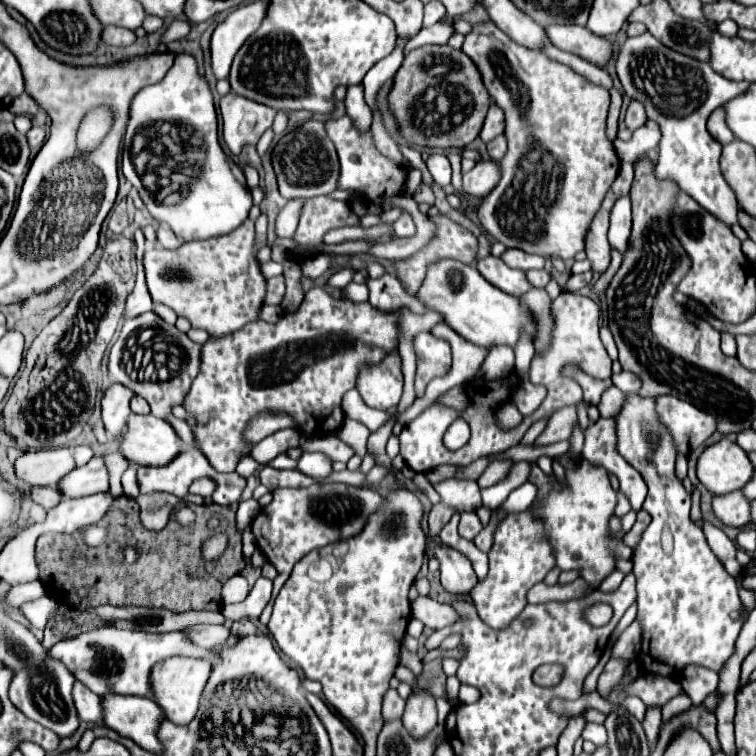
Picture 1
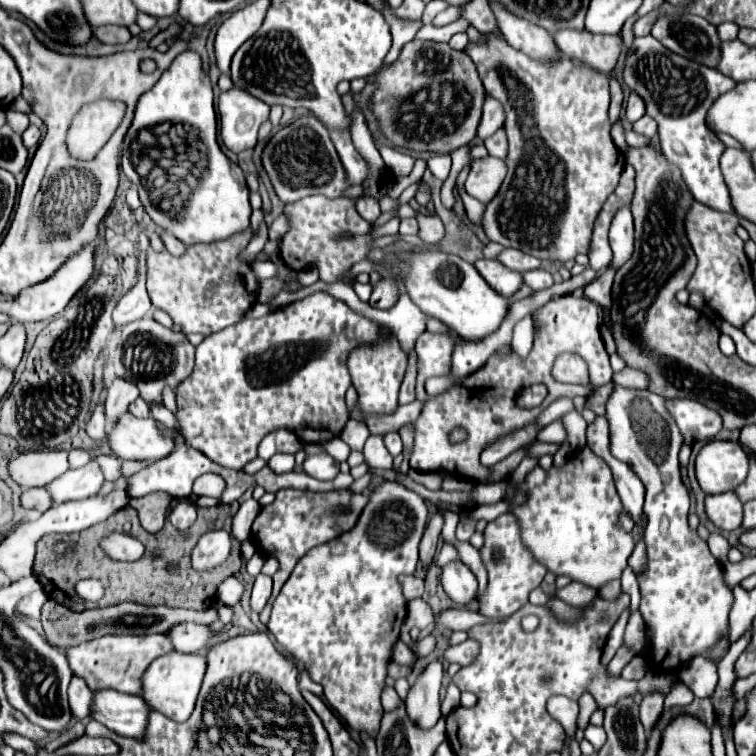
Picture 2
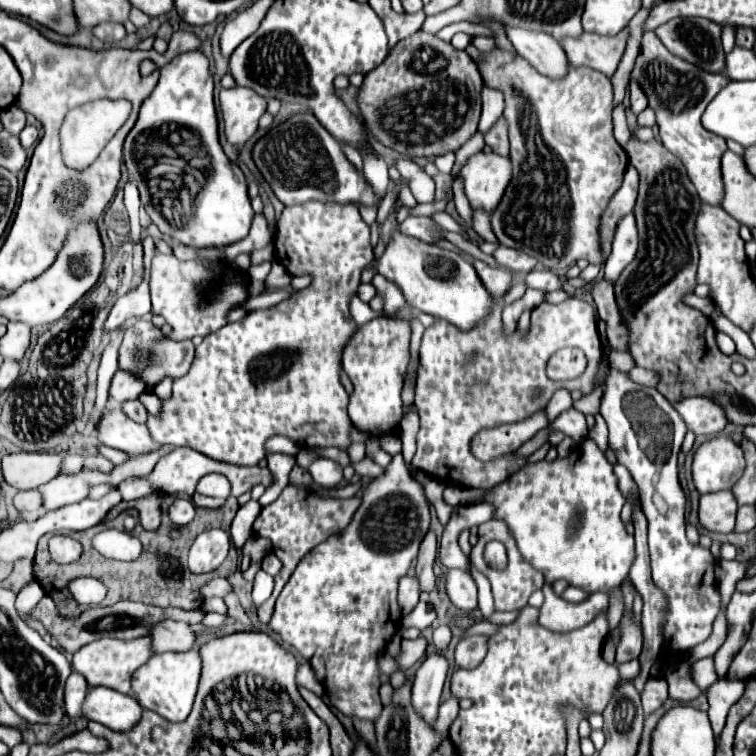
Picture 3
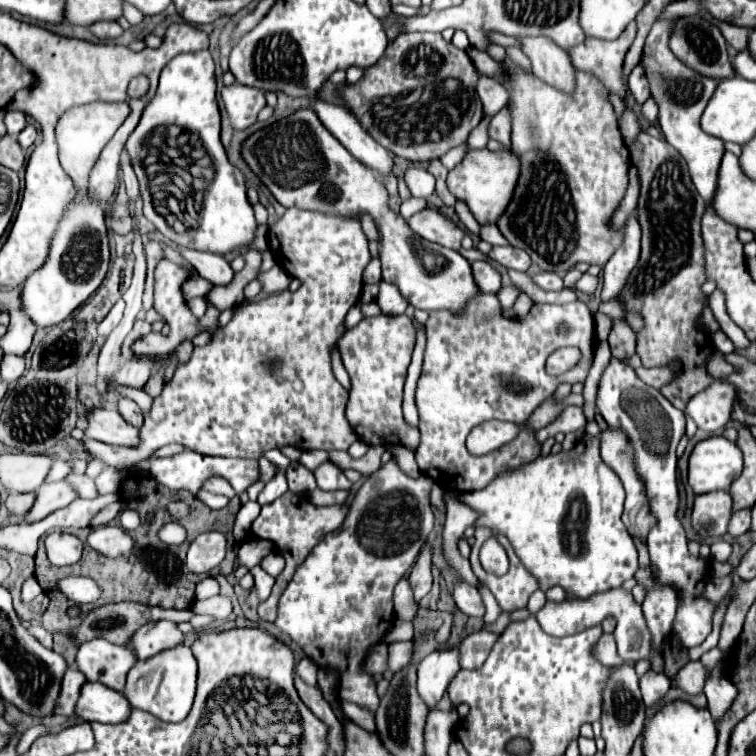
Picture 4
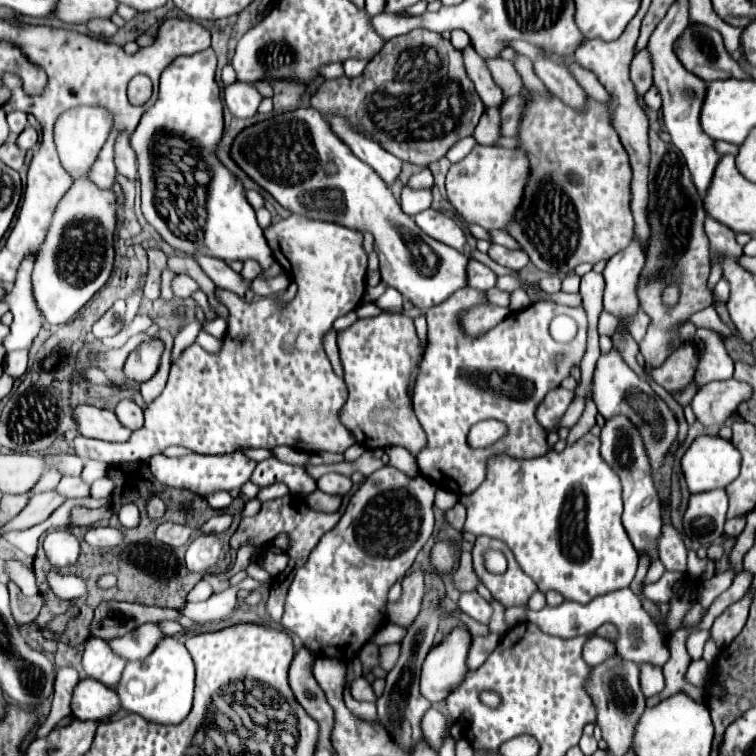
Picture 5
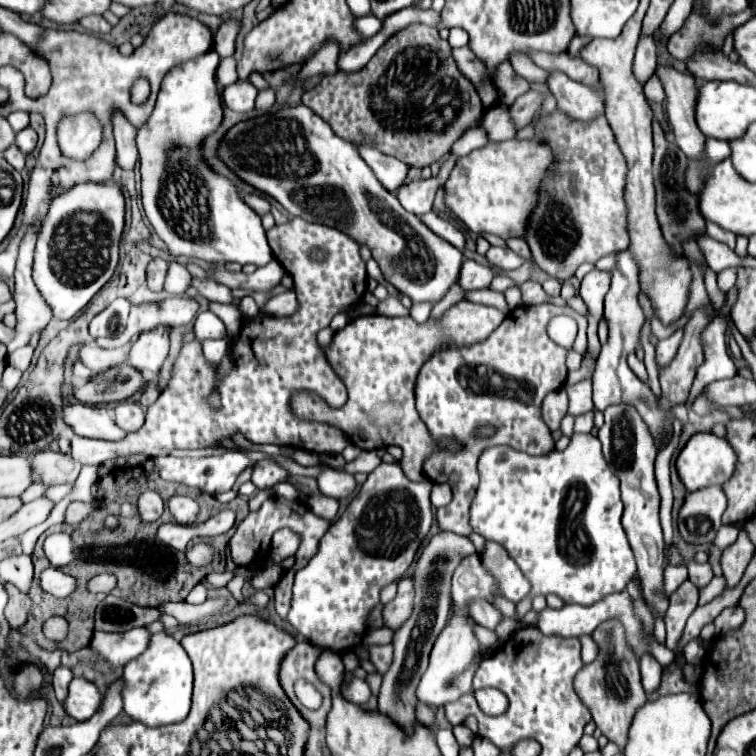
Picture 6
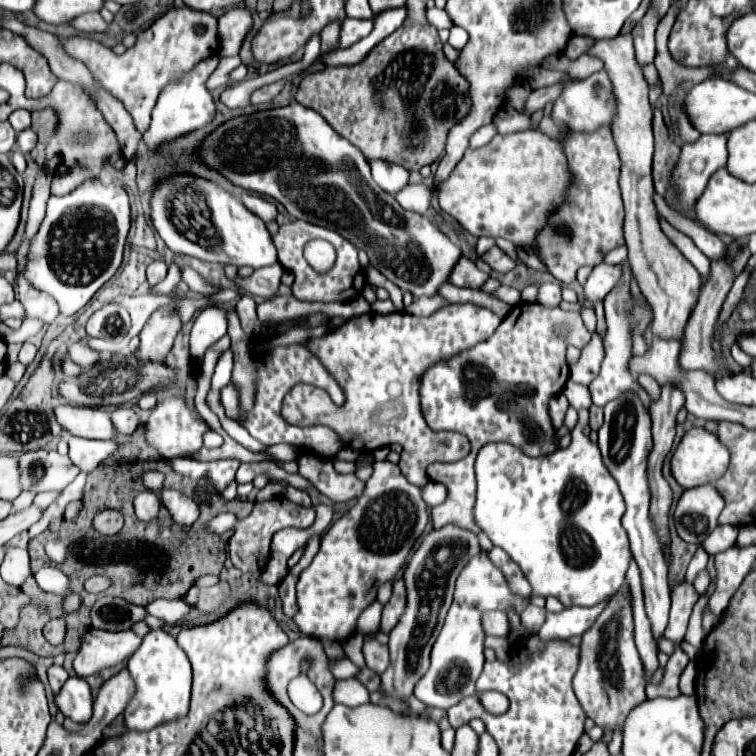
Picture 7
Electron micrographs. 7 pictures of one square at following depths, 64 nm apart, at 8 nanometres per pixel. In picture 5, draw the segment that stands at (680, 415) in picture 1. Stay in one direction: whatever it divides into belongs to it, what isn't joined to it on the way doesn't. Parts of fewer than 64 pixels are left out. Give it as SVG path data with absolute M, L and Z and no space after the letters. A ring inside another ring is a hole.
M730 378L702 386L692 400L692 408L696 418L704 426L712 426L712 424L720 426L730 414L736 412L738 404L750 398L752 398L752 386Z

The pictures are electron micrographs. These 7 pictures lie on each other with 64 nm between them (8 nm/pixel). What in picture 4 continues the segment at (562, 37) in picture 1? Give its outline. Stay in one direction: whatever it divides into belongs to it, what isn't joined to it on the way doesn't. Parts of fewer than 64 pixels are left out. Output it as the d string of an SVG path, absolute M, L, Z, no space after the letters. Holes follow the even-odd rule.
M632 20L628 28L620 34L620 38L608 42L600 38L586 38L584 44L572 48L570 58L576 70L584 70L594 74L604 88L612 94L620 96L626 102L628 84L622 80L624 72L624 56L636 38L636 22Z

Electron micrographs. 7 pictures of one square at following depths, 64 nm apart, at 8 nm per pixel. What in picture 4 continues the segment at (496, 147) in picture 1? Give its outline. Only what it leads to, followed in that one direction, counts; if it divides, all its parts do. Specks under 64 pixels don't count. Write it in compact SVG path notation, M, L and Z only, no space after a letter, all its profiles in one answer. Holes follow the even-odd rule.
M504 106L490 122L490 138L492 140L498 140L506 146L510 146L510 126L512 124L512 118L510 118L510 108Z

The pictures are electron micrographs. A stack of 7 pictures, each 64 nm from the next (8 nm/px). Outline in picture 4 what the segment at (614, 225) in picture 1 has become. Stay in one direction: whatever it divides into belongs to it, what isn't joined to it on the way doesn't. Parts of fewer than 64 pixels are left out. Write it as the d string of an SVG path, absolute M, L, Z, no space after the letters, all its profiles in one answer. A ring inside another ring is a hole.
M630 216L626 222L624 244L612 254L602 270L602 300L620 300L622 290L640 260L640 224L636 216Z

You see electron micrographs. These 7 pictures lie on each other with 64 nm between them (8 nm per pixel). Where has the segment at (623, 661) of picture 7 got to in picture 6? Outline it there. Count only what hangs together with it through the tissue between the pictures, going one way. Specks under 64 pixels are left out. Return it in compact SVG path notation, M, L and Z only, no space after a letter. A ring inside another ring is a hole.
M610 618L602 622L590 636L598 644L598 656L594 662L584 664L582 670L576 674L574 690L584 706L590 710L592 720L602 730L602 734L624 748L632 716L636 708L644 706L648 700L640 682L640 664L634 648L626 640L626 630L620 620Z

